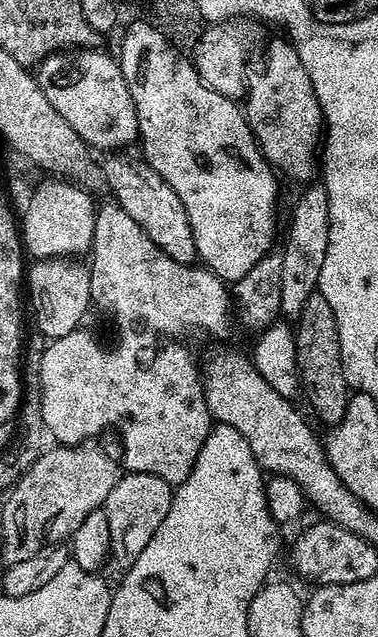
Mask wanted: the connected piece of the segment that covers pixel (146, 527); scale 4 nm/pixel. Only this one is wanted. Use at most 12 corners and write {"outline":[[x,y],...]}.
{"outline":[[123,474],[104,504],[110,559],[130,567],[170,508],[171,484]]}

